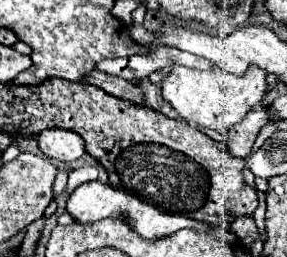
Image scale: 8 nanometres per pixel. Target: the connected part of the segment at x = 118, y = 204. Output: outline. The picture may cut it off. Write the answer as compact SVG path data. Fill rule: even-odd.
M89 181L89 183L79 185L71 193L71 197L65 205L65 211L73 217L73 221L83 223L83 225L85 223L95 223L95 221L101 221L101 219L107 219L107 217L123 221L127 227L131 227L139 237L143 237L147 241L169 237L169 235L173 235L173 233L177 233L179 229L185 229L185 227L191 227L191 229L197 229L197 231L209 231L211 229L209 225L195 223L193 219L187 219L183 215L167 215L167 213L159 211L157 207L139 201L135 195L113 189L111 185L105 185L105 183L99 183L99 181Z

